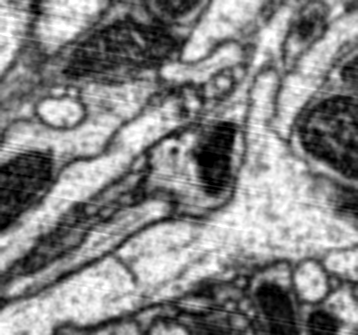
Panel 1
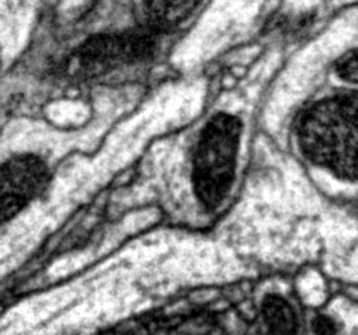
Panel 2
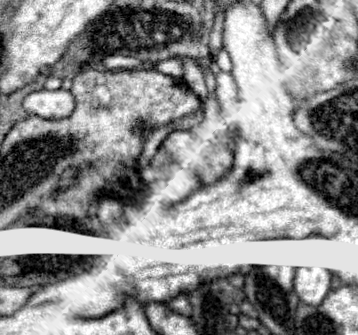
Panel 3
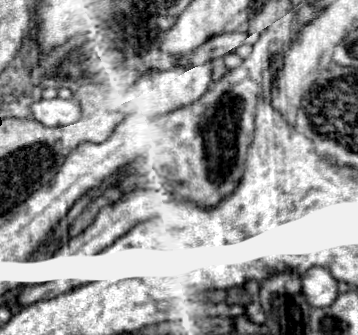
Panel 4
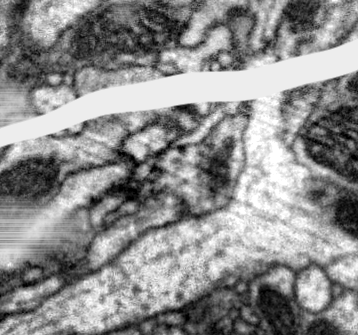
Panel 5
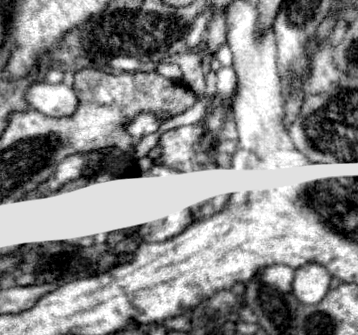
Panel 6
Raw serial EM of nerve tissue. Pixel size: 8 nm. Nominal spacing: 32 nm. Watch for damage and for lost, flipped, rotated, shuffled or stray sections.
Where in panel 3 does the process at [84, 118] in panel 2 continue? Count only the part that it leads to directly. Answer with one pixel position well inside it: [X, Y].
[47, 104]

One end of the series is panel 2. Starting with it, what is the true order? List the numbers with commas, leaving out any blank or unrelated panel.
2, 4, 1, 5, 6, 3

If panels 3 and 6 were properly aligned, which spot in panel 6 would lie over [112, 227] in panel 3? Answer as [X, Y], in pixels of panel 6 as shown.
[117, 251]

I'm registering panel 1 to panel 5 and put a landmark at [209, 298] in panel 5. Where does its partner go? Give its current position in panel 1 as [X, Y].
[207, 290]

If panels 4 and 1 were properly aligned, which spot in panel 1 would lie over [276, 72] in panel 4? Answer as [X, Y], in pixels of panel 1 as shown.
[270, 94]

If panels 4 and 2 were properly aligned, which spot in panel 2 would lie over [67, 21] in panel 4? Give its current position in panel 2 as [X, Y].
[73, 18]

